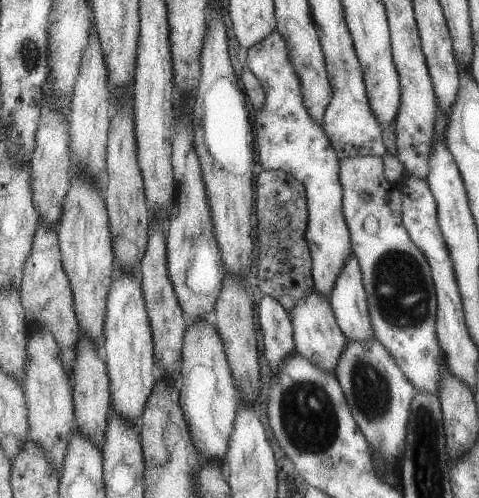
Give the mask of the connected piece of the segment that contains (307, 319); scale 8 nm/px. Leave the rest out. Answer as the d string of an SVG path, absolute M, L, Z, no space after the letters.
M309 292L301 300L295 302L295 306L289 310L290 322L292 326L294 352L309 360L313 366L335 374L335 366L339 360L339 354L343 352L347 340L343 332L339 330L328 298L323 298L317 292Z

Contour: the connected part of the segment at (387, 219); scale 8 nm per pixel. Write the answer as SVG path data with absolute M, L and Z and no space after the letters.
M364 156L340 160L338 170L341 186L341 212L350 236L351 251L359 263L362 283L367 296L371 330L383 348L391 355L397 368L417 392L436 394L439 382L441 350L436 339L436 296L431 269L423 253L413 244L400 218L401 196L398 186L385 180L383 160Z

